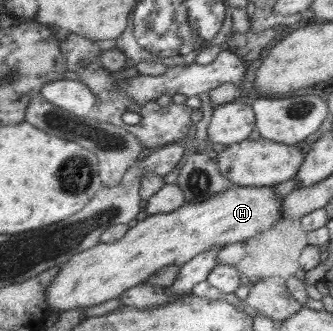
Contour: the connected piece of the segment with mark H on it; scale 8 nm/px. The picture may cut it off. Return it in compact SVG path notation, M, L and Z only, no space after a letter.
M233 185L202 203L185 203L174 211L148 216L134 227L130 227L119 241L112 244L100 242L98 246L74 255L62 265L61 271L58 271L57 277L47 288L46 302L50 304L51 311L62 313L70 309L99 305L104 301L118 298L124 291L136 285L144 284L160 267L170 265L180 267L212 247L222 249L229 244L245 243L247 239L272 230L274 225L282 220L282 197L278 197L274 186Z

